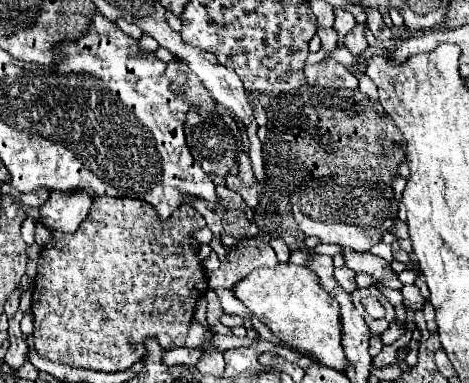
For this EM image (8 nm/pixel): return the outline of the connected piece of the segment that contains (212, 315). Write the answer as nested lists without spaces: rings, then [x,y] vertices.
[[[209,289],[207,293],[205,293],[205,297],[207,297],[207,323],[209,323],[209,327],[211,325],[215,325],[217,321],[219,321],[219,317],[223,315],[223,309],[221,309],[221,305],[219,305],[219,297],[215,295],[215,291],[213,289]]]

